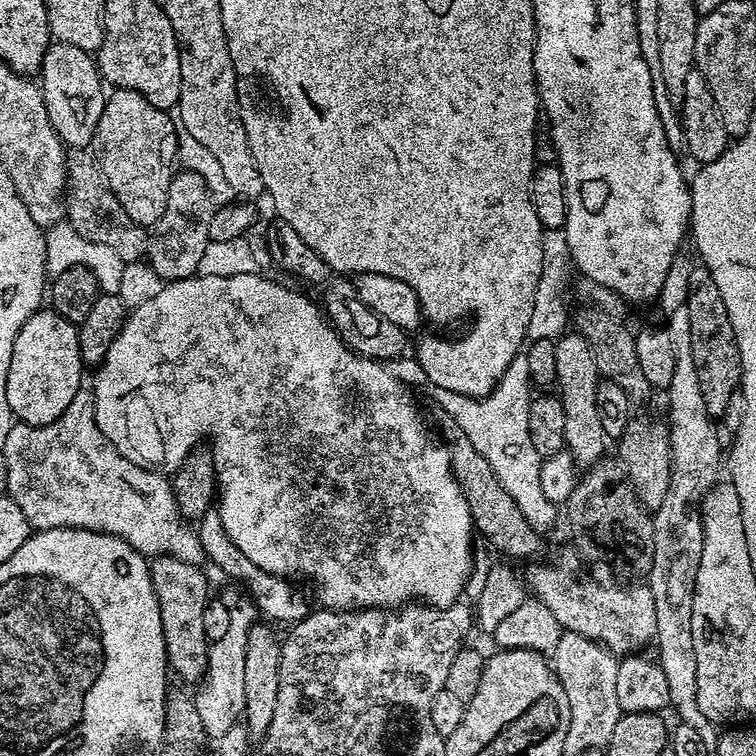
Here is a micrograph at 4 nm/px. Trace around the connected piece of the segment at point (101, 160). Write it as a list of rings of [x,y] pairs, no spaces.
[[[117,88],[107,93],[104,101],[104,109],[102,110],[102,118],[98,118],[98,126],[94,130],[94,138],[92,139],[91,147],[94,149],[96,162],[99,164],[100,169],[104,172],[104,177],[108,179],[108,184],[114,190],[114,194],[118,198],[118,202],[122,202],[122,206],[126,210],[126,214],[130,214],[132,221],[141,226],[151,226],[156,223],[158,218],[162,218],[162,210],[166,210],[166,194],[170,194],[170,182],[178,171],[176,139],[176,131],[178,128],[174,123],[174,120],[174,125],[172,125],[170,117],[172,116],[169,115],[167,111],[156,109],[146,100],[146,98],[142,96],[142,94],[136,93],[134,89]]]

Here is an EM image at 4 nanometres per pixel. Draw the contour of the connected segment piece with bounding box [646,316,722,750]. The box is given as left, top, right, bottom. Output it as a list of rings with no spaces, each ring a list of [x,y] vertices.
[[[677,316],[678,318],[668,318],[662,322],[664,333],[670,338],[671,345],[674,346],[674,378],[670,378],[670,386],[666,389],[668,396],[668,417],[667,423],[670,425],[668,430],[668,441],[670,442],[670,450],[672,451],[672,469],[670,470],[670,486],[666,489],[666,498],[662,498],[662,506],[654,509],[652,525],[654,526],[654,562],[650,566],[646,583],[650,594],[654,594],[654,618],[656,619],[656,639],[654,641],[655,659],[662,666],[662,674],[666,674],[666,683],[670,689],[670,705],[680,715],[679,719],[686,726],[694,726],[694,731],[698,733],[698,738],[702,738],[702,742],[710,750],[715,749],[716,738],[718,735],[718,726],[714,722],[710,722],[710,718],[706,718],[706,714],[702,714],[702,710],[698,710],[698,692],[696,690],[696,682],[698,680],[698,661],[694,659],[694,630],[690,630],[690,618],[694,618],[694,594],[696,593],[696,579],[698,578],[698,562],[702,562],[702,538],[704,531],[702,530],[702,518],[700,517],[700,502],[704,495],[712,489],[712,485],[717,483],[719,472],[722,472],[722,452],[720,456],[720,436],[716,433],[713,417],[708,415],[708,407],[704,401],[702,394],[702,386],[700,385],[701,371],[696,362],[696,351],[692,349],[692,323],[686,316]]]

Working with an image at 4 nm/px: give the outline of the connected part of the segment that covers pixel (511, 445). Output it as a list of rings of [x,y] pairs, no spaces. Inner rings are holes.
[[[523,354],[514,358],[510,366],[506,366],[506,374],[494,386],[490,394],[479,398],[474,396],[463,396],[454,394],[450,390],[432,388],[430,394],[437,400],[439,411],[450,414],[458,426],[474,442],[474,450],[490,462],[490,470],[506,486],[506,494],[514,498],[518,510],[537,530],[545,530],[556,520],[557,505],[542,494],[542,478],[540,477],[540,466],[542,458],[538,450],[534,450],[534,442],[530,442],[530,426],[528,425],[528,403],[531,402],[533,393],[530,389],[530,366],[526,366],[526,358]]]

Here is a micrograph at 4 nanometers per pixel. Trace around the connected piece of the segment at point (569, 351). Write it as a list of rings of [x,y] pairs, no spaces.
[[[575,330],[565,332],[556,340],[554,355],[558,366],[555,387],[562,402],[562,410],[566,410],[564,446],[572,455],[577,469],[587,470],[602,459],[605,455],[604,443],[609,443],[610,440],[604,433],[602,418],[598,418],[598,386],[602,377],[586,338]]]

